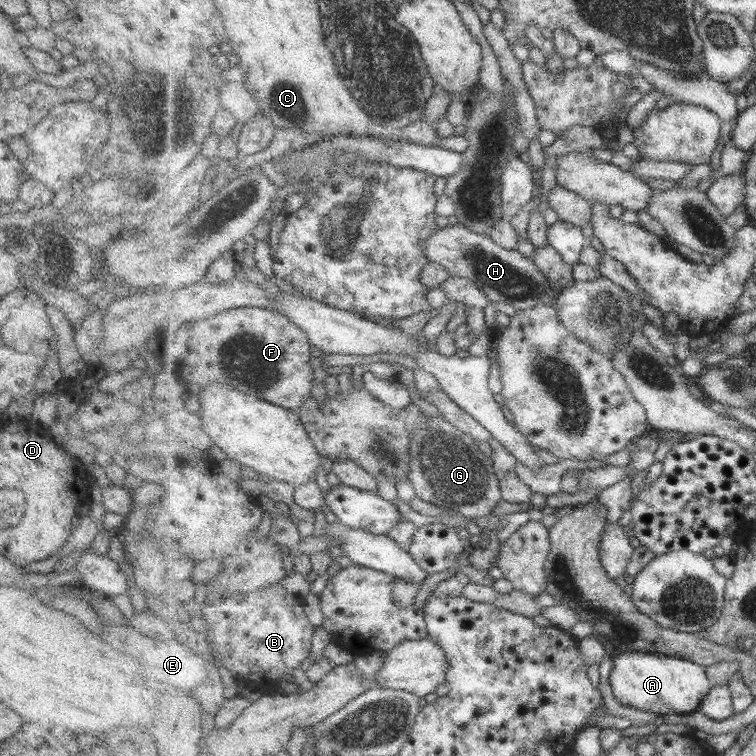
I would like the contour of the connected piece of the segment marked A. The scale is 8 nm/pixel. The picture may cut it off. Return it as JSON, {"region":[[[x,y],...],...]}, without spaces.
{"region":[[[626,650],[621,651],[613,659],[613,667],[609,677],[609,684],[619,704],[633,707],[639,711],[657,714],[657,717],[667,714],[689,714],[700,710],[714,684],[707,674],[705,667],[685,657],[668,654]]]}

